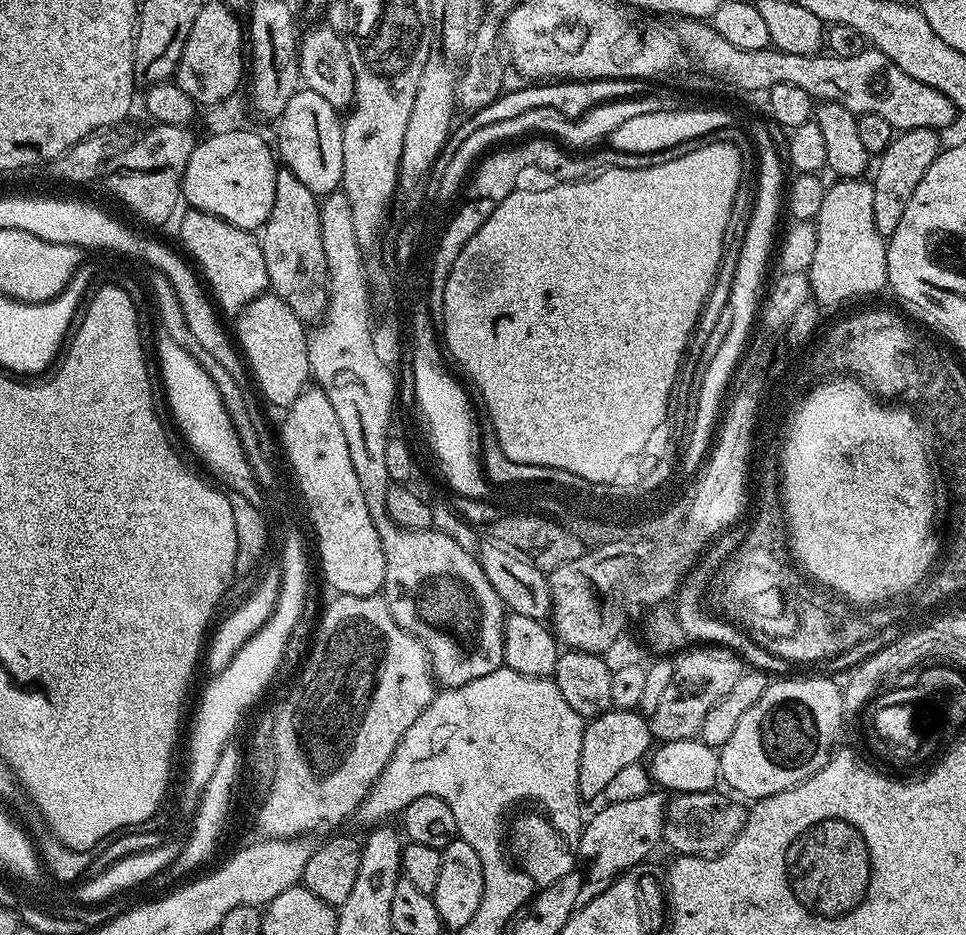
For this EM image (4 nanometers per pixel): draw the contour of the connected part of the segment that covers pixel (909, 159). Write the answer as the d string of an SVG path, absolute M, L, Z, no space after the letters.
M919 128L909 132L893 135L890 146L879 153L880 165L876 168L876 177L870 183L874 190L874 226L878 226L878 234L885 238L898 230L898 222L902 222L902 214L906 211L906 202L910 202L910 194L918 190L918 182L922 182L922 174L930 170L934 158L940 155L942 143L941 133L935 128Z

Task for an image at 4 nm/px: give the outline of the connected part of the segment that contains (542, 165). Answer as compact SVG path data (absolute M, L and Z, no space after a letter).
M711 132L705 136L682 142L678 146L670 146L653 152L630 152L627 150L615 152L612 148L600 146L596 148L597 152L592 152L589 156L582 156L586 154L573 154L551 139L528 138L523 142L516 142L511 146L500 146L489 151L475 165L474 175L471 177L471 180L473 179L472 188L475 198L490 198L497 201L518 190L546 190L559 184L577 184L580 180L592 180L598 174L615 168L618 170L650 170L650 166L662 166L666 162L674 162L672 156L682 158L682 154L690 154L690 150L698 150L707 144L732 144L735 148L740 149L742 145L749 143L749 140L748 132L743 136L736 136L736 132Z

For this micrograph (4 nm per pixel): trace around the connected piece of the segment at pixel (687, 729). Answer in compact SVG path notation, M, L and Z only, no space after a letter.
M716 644L692 646L681 651L674 660L674 675L666 685L658 710L650 713L653 737L657 741L690 740L699 737L702 721L710 706L738 683L746 670L745 660L734 650Z

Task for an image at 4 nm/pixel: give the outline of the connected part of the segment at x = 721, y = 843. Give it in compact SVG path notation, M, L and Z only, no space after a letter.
M720 790L675 793L667 801L664 809L663 843L669 844L674 850L673 853L681 856L715 856L730 847L734 838L744 829L744 824L748 820L748 808L740 805L743 803L739 799L728 796L723 796Z

